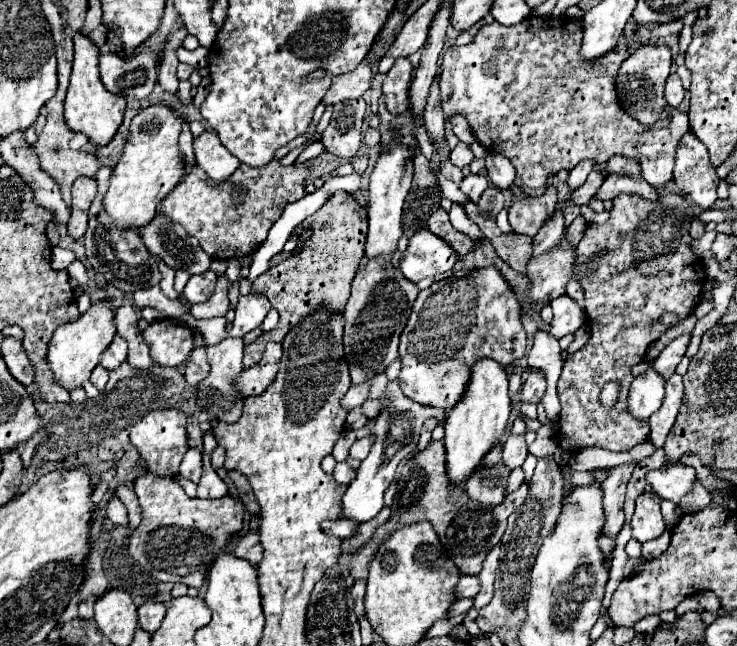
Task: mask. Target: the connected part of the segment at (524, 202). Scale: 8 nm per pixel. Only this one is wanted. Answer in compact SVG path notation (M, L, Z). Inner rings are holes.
M548 186L544 194L540 196L526 196L522 200L512 198L510 206L510 224L514 232L536 236L536 232L542 228L542 224L554 214L554 208L548 206L548 202L556 202L556 188Z

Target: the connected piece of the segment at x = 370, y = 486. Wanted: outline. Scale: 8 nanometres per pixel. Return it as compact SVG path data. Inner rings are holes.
M390 380L386 390L384 390L384 410L374 418L374 426L372 426L372 434L374 434L374 442L370 448L368 458L360 464L358 468L358 476L352 480L352 484L348 486L344 498L342 498L342 516L346 518L354 518L356 522L366 522L370 518L374 518L380 508L384 508L384 492L390 486L396 466L402 458L406 458L406 454L412 454L418 450L418 436L422 430L422 424L426 418L434 416L432 412L436 408L426 408L422 404L416 404L414 400L410 400L408 396L404 396L402 388L400 388L400 380Z

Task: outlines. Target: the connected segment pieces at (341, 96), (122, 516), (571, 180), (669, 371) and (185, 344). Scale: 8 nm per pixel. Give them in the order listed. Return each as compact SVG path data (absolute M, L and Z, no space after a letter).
M364 60L356 70L332 78L332 86L322 98L322 104L338 104L348 98L360 98L370 88L370 80L372 68L368 66L368 60Z
M112 496L112 498L108 500L106 512L108 512L108 518L110 518L114 524L126 526L126 508L124 508L124 504L122 504L116 496Z
M584 160L584 162L580 162L576 168L572 168L570 174L568 174L568 186L570 186L572 190L576 190L580 184L584 184L584 180L586 180L586 176L590 174L590 170L594 168L594 164L596 164L596 162L592 162L592 160Z
M684 334L684 336L674 338L674 340L658 354L658 358L652 362L652 368L654 368L664 380L668 380L668 378L674 374L680 358L682 358L684 352L686 352L688 340L690 340L690 334Z
M170 318L152 322L142 336L150 346L154 362L160 366L180 366L196 346L194 332Z

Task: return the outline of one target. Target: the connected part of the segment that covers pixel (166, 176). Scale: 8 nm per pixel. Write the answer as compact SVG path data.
M164 104L150 106L134 116L130 124L130 138L124 146L122 158L114 166L110 188L104 196L104 210L114 220L118 230L138 230L154 218L156 204L180 182L184 174L184 160L178 150L178 134L182 118Z

